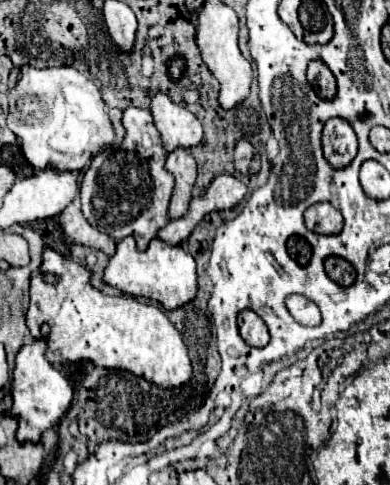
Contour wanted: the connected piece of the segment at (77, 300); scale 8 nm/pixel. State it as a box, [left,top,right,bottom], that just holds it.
[27,248,193,388]

